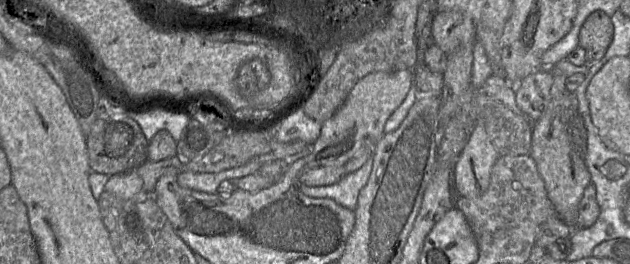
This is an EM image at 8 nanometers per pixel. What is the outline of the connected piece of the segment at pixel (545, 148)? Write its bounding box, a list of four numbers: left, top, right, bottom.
[530,67,591,230]

